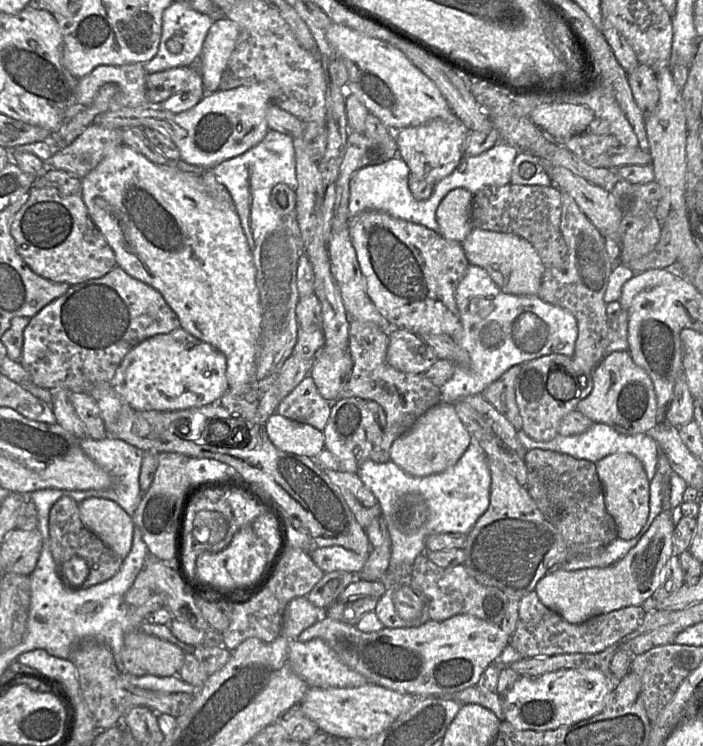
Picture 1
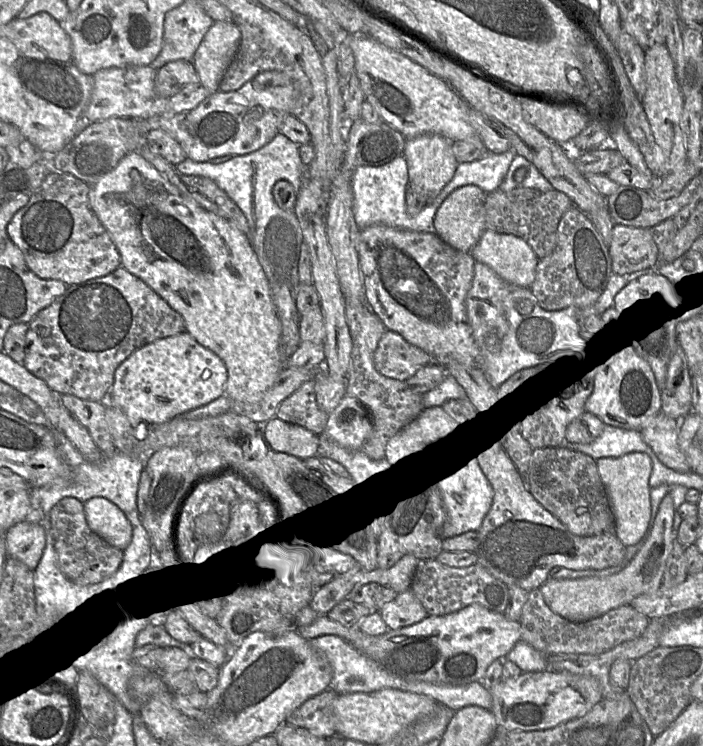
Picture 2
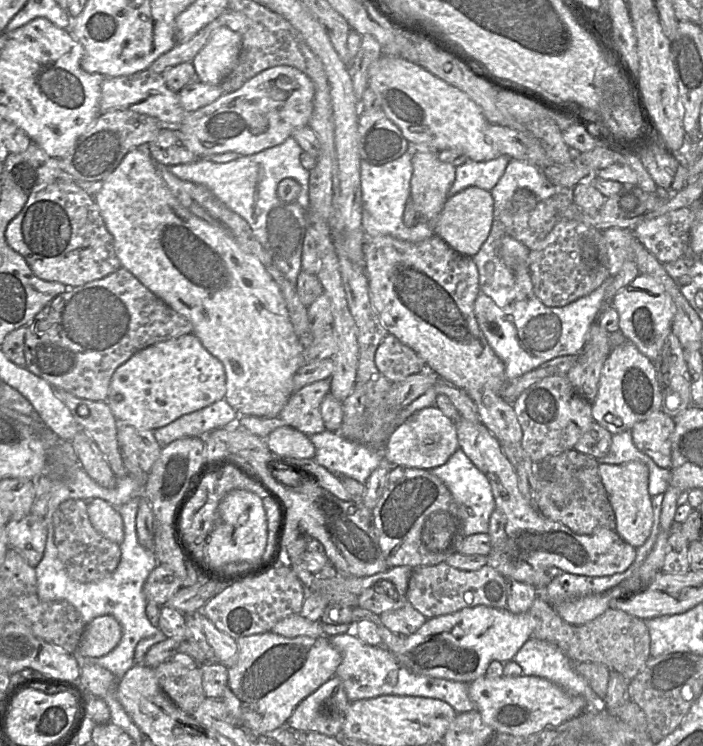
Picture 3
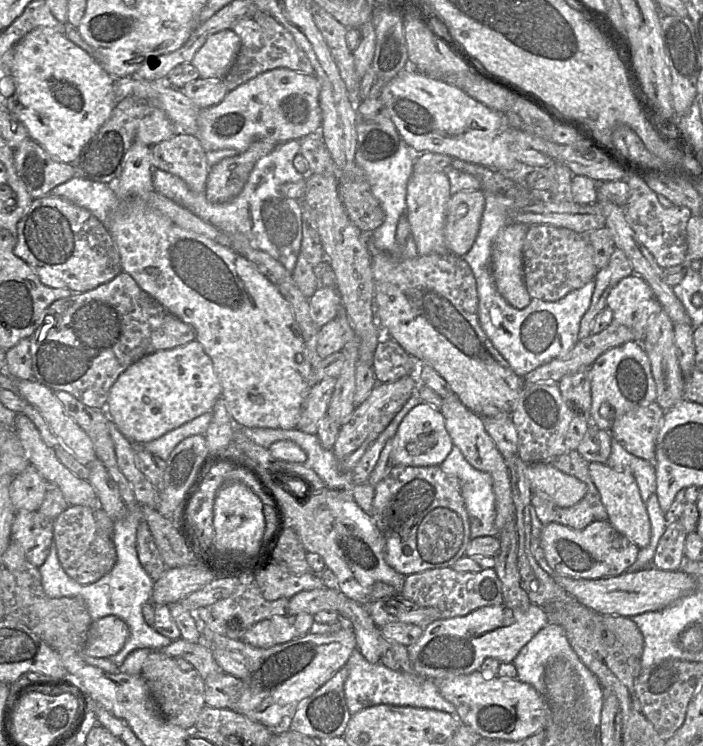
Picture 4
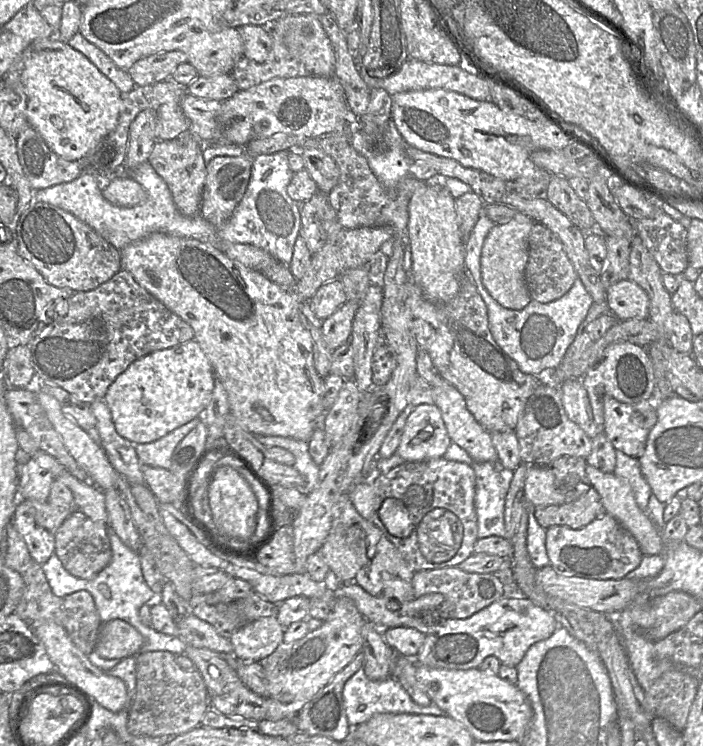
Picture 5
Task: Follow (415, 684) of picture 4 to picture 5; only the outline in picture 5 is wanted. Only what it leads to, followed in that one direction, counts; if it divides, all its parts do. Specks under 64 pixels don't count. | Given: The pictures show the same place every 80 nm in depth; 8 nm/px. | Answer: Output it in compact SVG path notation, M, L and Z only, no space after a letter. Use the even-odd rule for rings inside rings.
M359 669L344 684L342 691L343 705L345 708L348 723L352 728L366 722L376 714L423 714L433 716L444 716L446 713L435 703L428 706L420 706L415 703L400 682L393 676L381 680L370 680L364 671Z

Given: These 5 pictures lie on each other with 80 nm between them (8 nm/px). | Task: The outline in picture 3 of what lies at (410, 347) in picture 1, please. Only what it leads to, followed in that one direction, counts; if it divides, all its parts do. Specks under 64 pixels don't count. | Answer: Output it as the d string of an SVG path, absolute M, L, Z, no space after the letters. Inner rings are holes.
M392 334L379 344L374 357L377 369L391 382L398 382L426 368L423 359Z

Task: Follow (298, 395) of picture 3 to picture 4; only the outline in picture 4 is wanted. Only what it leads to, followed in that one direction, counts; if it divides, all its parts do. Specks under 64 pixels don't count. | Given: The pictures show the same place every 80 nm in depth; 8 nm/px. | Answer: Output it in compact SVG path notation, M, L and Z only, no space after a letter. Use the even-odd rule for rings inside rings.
M324 378L314 384L303 403L297 429L307 434L316 434L318 423L329 408L336 378Z

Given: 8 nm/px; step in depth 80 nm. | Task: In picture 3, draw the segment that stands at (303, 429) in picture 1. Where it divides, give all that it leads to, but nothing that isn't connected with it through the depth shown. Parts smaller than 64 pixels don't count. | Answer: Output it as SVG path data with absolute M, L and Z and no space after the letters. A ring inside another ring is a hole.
M291 426L276 428L268 435L266 442L278 461L312 459L315 456L315 447L309 436Z

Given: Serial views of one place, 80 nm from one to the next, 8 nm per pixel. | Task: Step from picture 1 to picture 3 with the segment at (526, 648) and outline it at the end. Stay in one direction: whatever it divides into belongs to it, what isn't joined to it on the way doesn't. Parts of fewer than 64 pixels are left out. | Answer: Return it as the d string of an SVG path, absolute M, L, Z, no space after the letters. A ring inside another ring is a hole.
M537 595L528 613L535 621L531 638L554 644L573 662L603 664L630 682L650 657L650 635L645 621L622 610L609 608L585 624L571 625L556 613L552 605Z

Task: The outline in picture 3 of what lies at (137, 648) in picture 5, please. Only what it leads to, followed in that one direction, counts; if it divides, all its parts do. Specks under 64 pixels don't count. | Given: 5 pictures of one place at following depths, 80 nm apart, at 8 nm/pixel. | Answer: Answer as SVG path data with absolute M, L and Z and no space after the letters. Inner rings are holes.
M97 617L86 625L78 654L90 658L104 656L119 644L121 637L122 628L114 617Z

